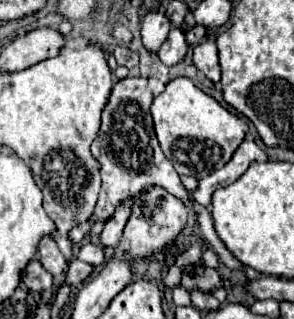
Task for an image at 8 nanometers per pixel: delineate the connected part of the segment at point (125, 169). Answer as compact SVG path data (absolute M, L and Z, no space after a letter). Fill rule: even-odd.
M127 76L123 80L117 80L113 84L111 96L103 108L103 116L101 116L101 128L99 128L99 138L93 140L91 144L91 154L95 156L95 160L101 164L99 172L101 172L101 192L99 192L99 200L95 204L95 218L97 220L109 220L115 212L115 208L127 200L137 196L139 192L143 192L145 188L151 186L161 186L167 192L171 192L173 196L177 196L179 200L185 202L187 208L191 208L195 212L195 220L201 228L201 234L205 238L205 242L217 252L219 260L229 268L229 270L239 270L243 272L249 280L257 278L259 274L249 268L243 266L227 248L225 244L219 240L219 236L215 234L213 228L213 220L211 220L211 212L197 204L193 198L189 198L189 192L185 190L185 186L181 184L179 174L175 172L173 164L165 158L165 154L161 152L161 146L157 142L155 130L153 130L153 118L149 112L153 94L147 88L147 80L141 76Z

